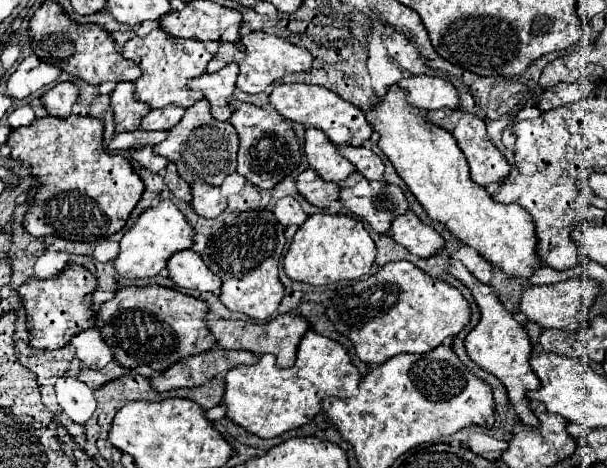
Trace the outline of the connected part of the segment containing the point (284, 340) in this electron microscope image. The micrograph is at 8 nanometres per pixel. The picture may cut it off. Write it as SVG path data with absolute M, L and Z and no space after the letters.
M279 314L271 322L265 324L251 324L245 320L209 320L209 328L215 328L215 340L225 350L249 350L253 354L273 354L277 358L279 368L291 368L297 358L297 344L303 334L311 328L309 320L301 314Z

